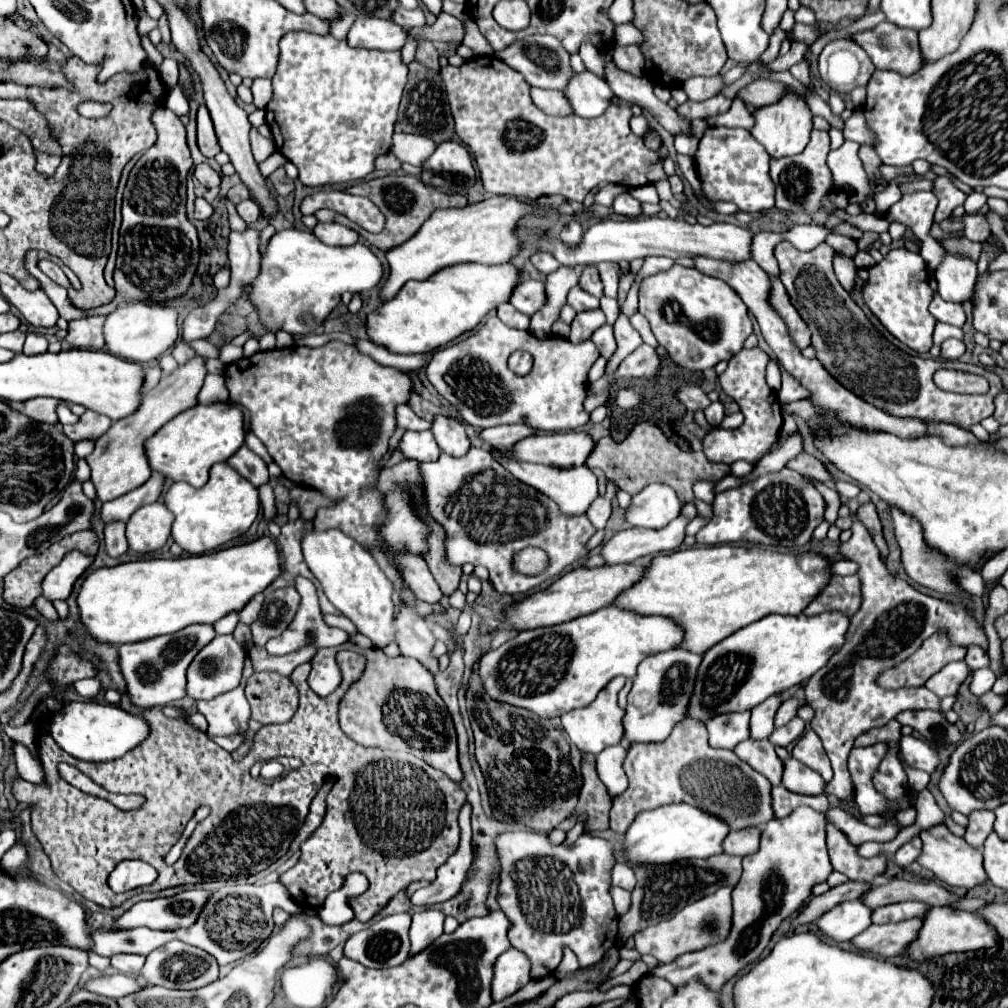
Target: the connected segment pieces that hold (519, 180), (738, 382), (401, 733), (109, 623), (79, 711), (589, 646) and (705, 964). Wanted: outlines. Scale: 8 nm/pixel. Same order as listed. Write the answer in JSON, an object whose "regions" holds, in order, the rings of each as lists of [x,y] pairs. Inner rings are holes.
{"regions":[[[[477,56],[467,60],[459,68],[445,66],[441,68],[441,78],[447,84],[447,98],[451,100],[451,112],[455,118],[457,136],[473,152],[479,178],[485,190],[491,194],[501,194],[501,196],[525,194],[525,198],[561,194],[565,198],[581,202],[601,182],[635,188],[635,184],[645,186],[645,184],[657,184],[659,180],[667,180],[667,174],[663,170],[663,160],[667,158],[667,146],[661,144],[659,150],[647,148],[645,140],[631,132],[629,128],[631,108],[625,104],[611,104],[603,116],[593,120],[575,114],[563,118],[549,116],[533,104],[529,96],[529,84],[495,56]]],[[[759,347],[751,350],[741,350],[733,356],[731,370],[723,372],[719,376],[719,386],[725,394],[729,394],[741,408],[745,422],[735,430],[721,430],[715,428],[705,434],[703,438],[703,452],[709,462],[725,462],[731,464],[735,460],[747,460],[751,464],[757,464],[765,454],[771,452],[773,444],[779,440],[779,432],[783,424],[781,404],[779,404],[776,393],[767,386],[766,372],[769,364],[769,356]]],[[[349,642],[341,644],[339,648],[319,648],[311,662],[317,662],[319,666],[329,666],[333,664],[335,654],[339,650],[355,650],[367,658],[363,676],[351,684],[351,688],[339,702],[341,730],[361,746],[377,746],[383,750],[407,752],[417,750],[417,758],[425,760],[429,766],[441,770],[445,776],[459,784],[463,780],[463,772],[457,760],[457,734],[451,714],[437,692],[435,676],[415,658],[389,658],[383,652],[375,652],[373,648],[363,650]]],[[[271,538],[227,550],[173,558],[137,560],[93,570],[77,594],[79,618],[85,632],[103,644],[129,644],[161,634],[173,634],[187,624],[213,624],[231,610],[241,610],[281,574],[277,546]]],[[[75,700],[63,706],[61,714],[53,714],[49,722],[51,738],[73,758],[85,762],[109,762],[121,758],[125,752],[135,748],[141,740],[147,738],[147,724],[143,718],[133,716],[117,706],[101,704],[93,700]]],[[[615,606],[601,608],[591,616],[579,616],[579,620],[569,620],[567,624],[551,626],[551,628],[535,628],[521,632],[519,636],[505,642],[501,648],[495,648],[479,658],[479,678],[483,690],[489,698],[501,704],[511,704],[519,708],[527,708],[541,718],[563,716],[573,708],[583,708],[595,700],[601,688],[615,676],[631,678],[637,672],[637,666],[643,658],[671,650],[683,638],[681,628],[665,616],[639,616],[633,612],[623,612]]],[[[801,806],[785,818],[767,822],[759,850],[743,858],[743,876],[733,890],[733,928],[729,938],[723,944],[715,944],[715,948],[703,948],[683,954],[669,964],[659,964],[651,974],[663,976],[675,988],[697,978],[709,990],[719,990],[763,952],[779,922],[799,910],[811,896],[813,886],[825,882],[831,872],[833,866],[825,842],[825,814]]]]}

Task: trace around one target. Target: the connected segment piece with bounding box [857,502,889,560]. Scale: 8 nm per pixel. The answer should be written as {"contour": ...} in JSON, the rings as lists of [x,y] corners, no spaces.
{"contour":[[[869,502],[869,504],[861,506],[861,508],[857,510],[857,514],[859,514],[859,520],[865,524],[865,528],[869,530],[869,534],[871,534],[875,546],[879,548],[881,558],[887,560],[887,556],[889,556],[889,548],[887,548],[885,536],[883,536],[883,526],[881,526],[881,522],[879,522],[879,516],[877,516],[875,506]]]}

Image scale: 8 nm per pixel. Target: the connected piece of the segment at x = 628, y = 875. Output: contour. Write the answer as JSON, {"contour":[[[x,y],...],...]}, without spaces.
{"contour":[[[617,862],[611,868],[611,878],[613,878],[613,886],[621,886],[625,890],[633,890],[635,886],[635,874],[625,862]]]}

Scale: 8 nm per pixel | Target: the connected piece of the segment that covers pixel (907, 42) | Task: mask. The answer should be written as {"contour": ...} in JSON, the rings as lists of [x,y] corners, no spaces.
{"contour":[[[889,20],[877,24],[877,28],[863,30],[847,38],[869,54],[877,70],[893,70],[901,76],[911,76],[923,66],[917,32],[899,28]]]}

